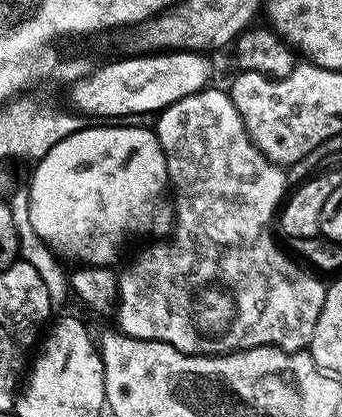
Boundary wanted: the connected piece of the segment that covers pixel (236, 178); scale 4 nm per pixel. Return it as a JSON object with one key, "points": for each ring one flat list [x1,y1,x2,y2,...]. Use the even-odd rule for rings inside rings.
{"points":[[207,88,190,94,167,106,157,118,156,133,166,157,176,225,169,240,155,241,158,242,155,246,148,247,126,271,121,271,118,279,120,301,116,307,121,333,163,342,185,354,225,354,231,350,251,350,254,346,279,346,282,350,309,347,312,332,316,332,316,320,320,320,324,308,326,286,317,273,301,270,274,243,270,221,273,218,275,221,287,197,287,171,275,162,269,162,254,147,240,120,240,112,236,112,225,89],[212,270,222,270,222,274,216,276,234,282,232,290,220,280,210,280],[242,270,270,272,258,276,244,274],[272,270,276,270,276,294],[244,278,252,278,248,286,242,284]]}

